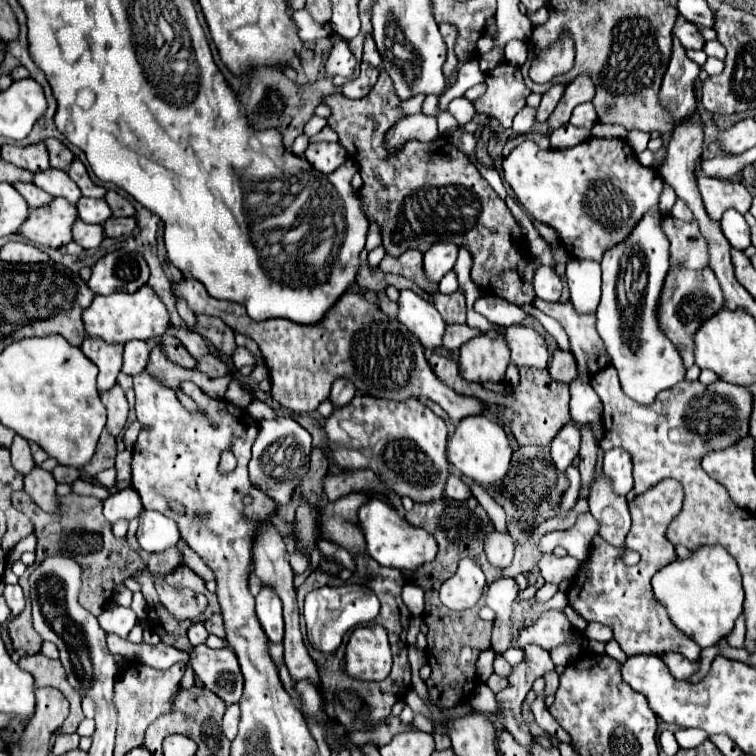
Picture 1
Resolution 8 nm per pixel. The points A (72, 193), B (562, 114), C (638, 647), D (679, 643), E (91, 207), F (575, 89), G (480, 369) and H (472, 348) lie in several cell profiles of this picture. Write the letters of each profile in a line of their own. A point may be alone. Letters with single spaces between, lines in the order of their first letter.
A
B F
C D
E
G H

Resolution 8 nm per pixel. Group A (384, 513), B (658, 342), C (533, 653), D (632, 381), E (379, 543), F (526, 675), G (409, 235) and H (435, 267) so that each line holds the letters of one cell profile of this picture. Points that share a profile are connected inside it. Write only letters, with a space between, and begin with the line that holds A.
A E
B D
C F
G
H

